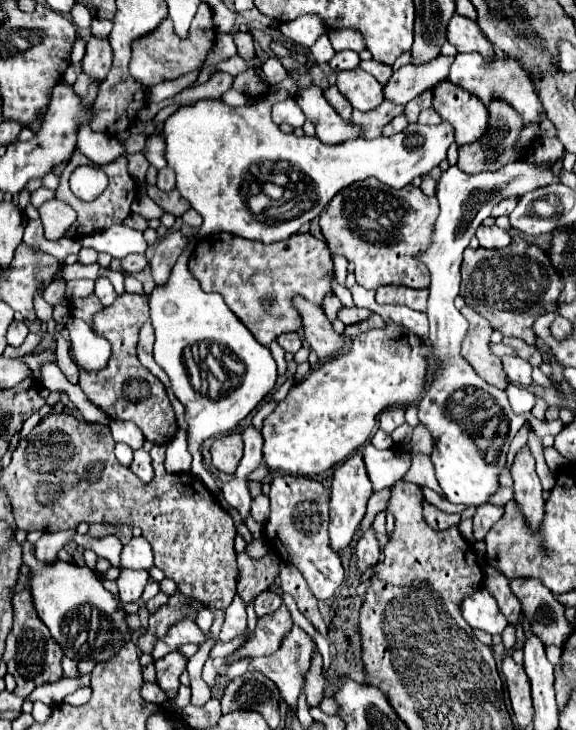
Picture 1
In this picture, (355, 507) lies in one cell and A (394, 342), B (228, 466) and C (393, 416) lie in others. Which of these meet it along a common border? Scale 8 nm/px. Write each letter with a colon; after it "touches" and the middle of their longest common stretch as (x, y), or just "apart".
A: touches (347, 458)
B: apart
C: apart

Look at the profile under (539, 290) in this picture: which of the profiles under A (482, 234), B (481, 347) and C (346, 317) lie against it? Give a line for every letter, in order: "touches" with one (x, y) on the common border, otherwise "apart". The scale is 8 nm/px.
A: touches (498, 249)
B: touches (481, 315)
C: apart

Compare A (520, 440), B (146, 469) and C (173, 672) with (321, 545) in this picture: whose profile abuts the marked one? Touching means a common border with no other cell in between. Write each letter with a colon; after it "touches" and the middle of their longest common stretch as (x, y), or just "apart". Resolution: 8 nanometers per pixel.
A: apart
B: apart
C: apart

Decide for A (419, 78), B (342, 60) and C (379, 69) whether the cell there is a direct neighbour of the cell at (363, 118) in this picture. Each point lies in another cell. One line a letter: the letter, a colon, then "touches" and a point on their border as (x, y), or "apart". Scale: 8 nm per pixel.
A: touches (394, 102)
B: apart
C: apart

